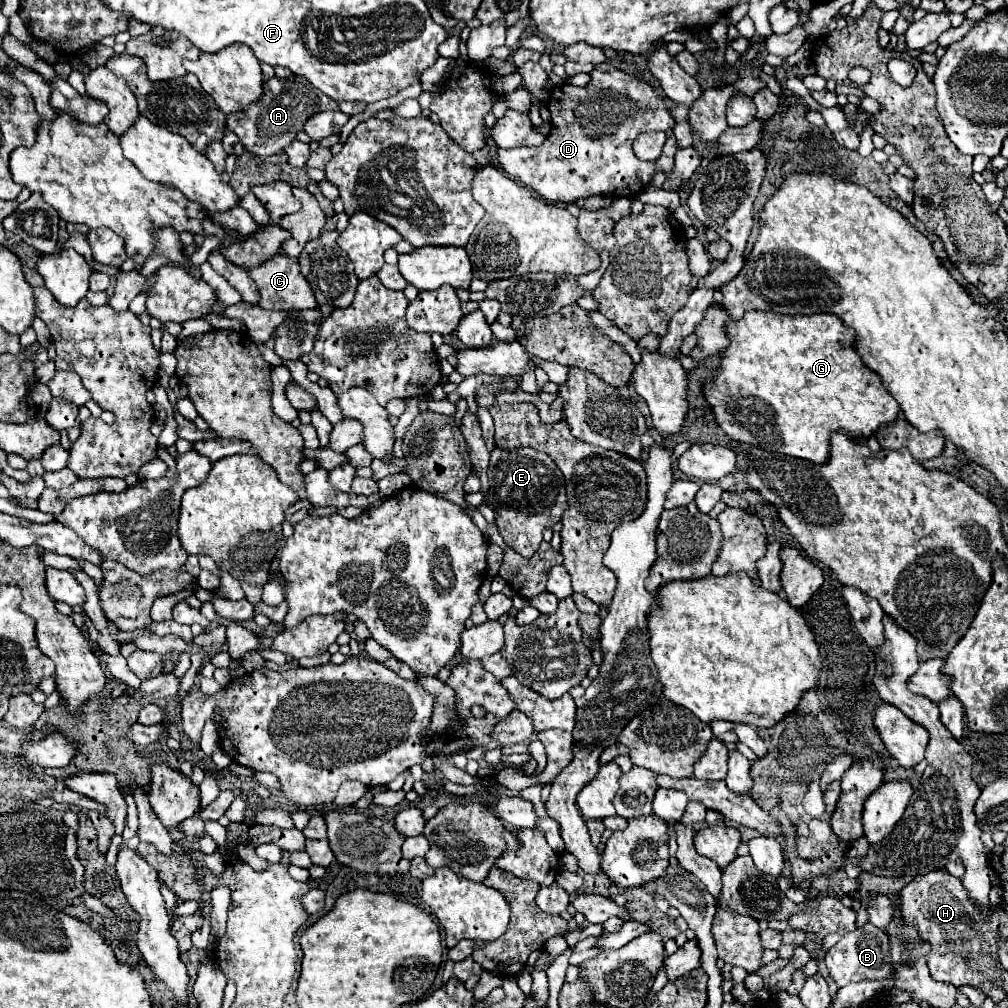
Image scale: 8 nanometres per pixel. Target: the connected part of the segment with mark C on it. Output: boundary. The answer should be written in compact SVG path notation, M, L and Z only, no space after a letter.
M284 253L256 265L248 271L250 279L258 285L260 307L264 309L308 309L318 307L308 281L302 277L296 259Z

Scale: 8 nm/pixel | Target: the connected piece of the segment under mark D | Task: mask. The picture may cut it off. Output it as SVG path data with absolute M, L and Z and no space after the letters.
M594 69L590 73L588 87L574 87L574 85L556 85L550 91L550 117L552 117L552 131L544 139L540 147L514 147L514 149L498 149L498 161L508 177L520 181L522 185L530 187L538 197L546 201L564 201L570 203L580 197L636 197L646 185L652 183L658 171L664 171L670 177L674 169L674 155L678 149L670 149L670 157L658 157L656 161L642 161L632 151L632 141L644 131L664 131L666 127L674 125L664 99L658 91L642 81L634 79L618 69Z

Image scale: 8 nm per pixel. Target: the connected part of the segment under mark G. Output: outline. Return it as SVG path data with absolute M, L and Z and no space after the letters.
M748 311L744 313L742 319L738 321L728 321L726 323L726 337L728 337L728 347L724 349L724 353L720 355L720 367L714 371L712 379L706 381L704 385L704 399L712 409L714 421L720 425L720 429L734 441L740 443L748 443L754 447L766 447L768 451L776 451L782 455L790 455L790 457L798 457L798 459L810 459L812 463L824 463L828 459L828 441L830 441L830 431L846 431L850 433L850 437L856 439L868 439L870 435L874 435L874 431L882 425L886 425L886 421L894 421L898 417L898 403L896 399L888 393L888 389L882 385L878 373L874 373L872 369L868 369L862 361L860 355L854 353L854 349L848 345L852 343L852 331L848 331L848 327L830 313L814 313L814 315L780 315L780 313L772 313L772 311Z

